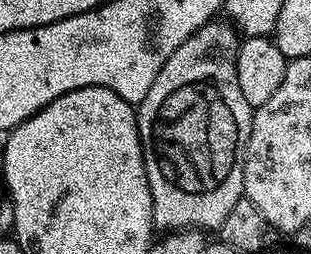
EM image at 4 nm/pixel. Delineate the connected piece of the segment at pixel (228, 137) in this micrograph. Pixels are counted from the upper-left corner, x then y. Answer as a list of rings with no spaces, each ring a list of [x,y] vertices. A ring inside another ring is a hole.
[[[211,21],[203,25],[199,31],[192,33],[192,37],[188,37],[188,41],[184,41],[184,45],[180,45],[180,49],[176,49],[176,53],[172,53],[172,57],[168,57],[168,61],[164,61],[164,69],[160,69],[160,73],[156,73],[156,81],[152,81],[152,89],[148,89],[148,97],[144,97],[144,101],[137,104],[136,107],[138,136],[142,142],[142,156],[146,166],[148,185],[152,193],[154,226],[162,233],[183,229],[207,229],[206,227],[216,229],[222,224],[224,217],[228,217],[232,205],[236,205],[236,201],[240,201],[244,197],[242,193],[244,157],[246,156],[246,146],[248,145],[248,137],[250,136],[254,117],[248,101],[244,101],[244,93],[240,93],[240,80],[236,78],[236,57],[238,56],[240,42],[239,32],[229,22],[218,22]]]

